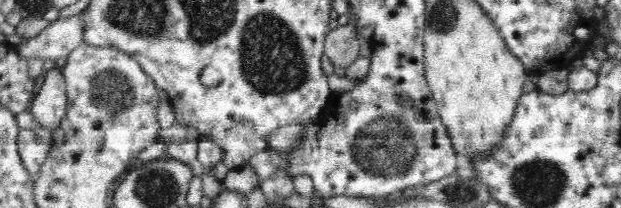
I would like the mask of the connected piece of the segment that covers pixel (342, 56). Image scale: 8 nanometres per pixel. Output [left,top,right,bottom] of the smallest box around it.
[326,24,360,69]

